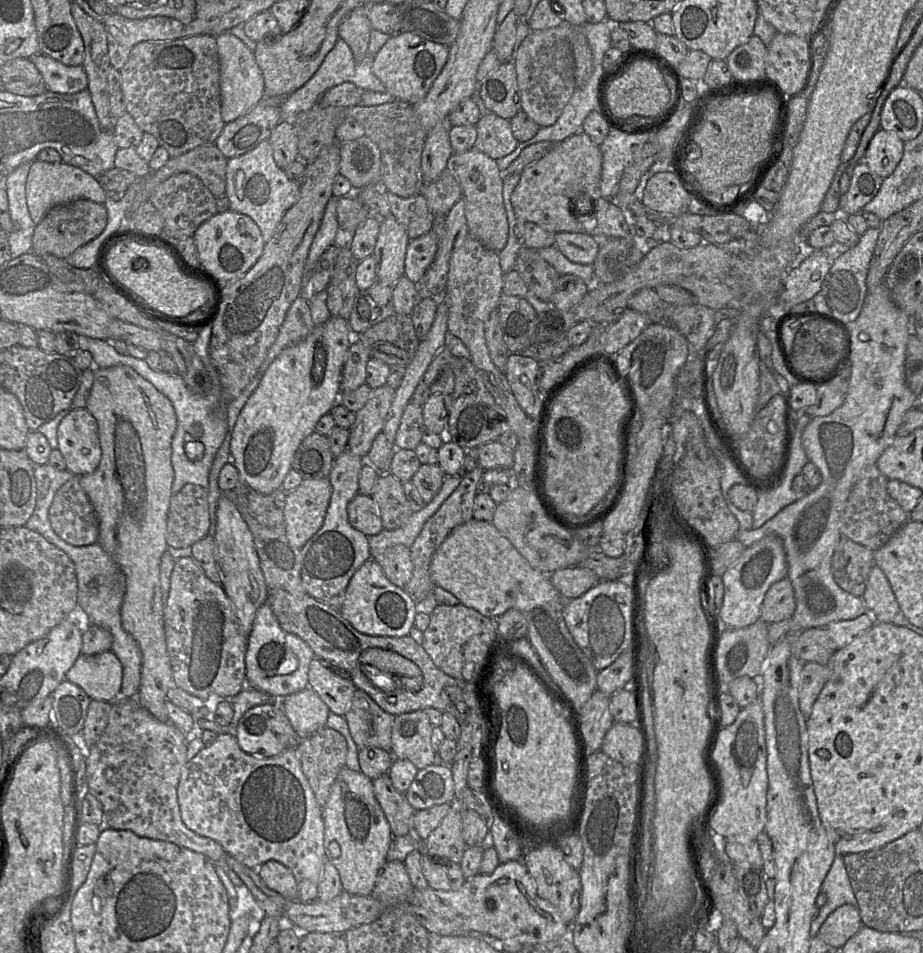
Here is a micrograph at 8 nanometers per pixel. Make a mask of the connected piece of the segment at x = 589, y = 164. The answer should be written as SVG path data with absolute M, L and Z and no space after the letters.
M579 131L560 143L543 158L526 167L511 195L517 220L532 222L553 233L592 234L597 226L595 202L601 197L602 153L590 137Z

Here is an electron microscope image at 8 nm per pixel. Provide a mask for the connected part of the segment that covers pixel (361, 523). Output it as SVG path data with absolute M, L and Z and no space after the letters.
M356 494L347 506L347 514L350 525L366 536L383 530L375 501L369 495Z

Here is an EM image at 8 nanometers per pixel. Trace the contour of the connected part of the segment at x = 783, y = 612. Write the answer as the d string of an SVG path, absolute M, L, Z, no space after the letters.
M785 577L772 584L765 594L760 619L771 624L789 619L795 612L794 590L791 581Z

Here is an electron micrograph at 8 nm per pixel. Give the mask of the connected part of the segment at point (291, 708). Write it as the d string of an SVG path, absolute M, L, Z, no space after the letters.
M310 687L282 698L281 707L299 740L326 726L330 710Z

